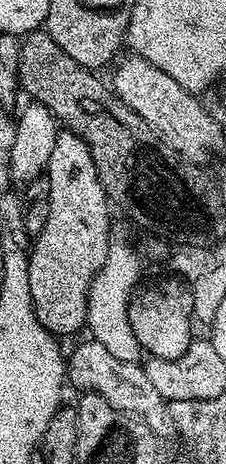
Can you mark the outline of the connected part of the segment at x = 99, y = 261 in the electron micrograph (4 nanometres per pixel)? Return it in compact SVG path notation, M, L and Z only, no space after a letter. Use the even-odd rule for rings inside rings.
M71 129L59 132L54 141L54 149L50 153L48 170L50 181L50 217L46 217L46 225L42 233L35 236L33 247L28 251L28 300L34 305L36 319L45 332L53 337L72 335L85 326L88 318L88 290L102 265L106 265L106 257L110 246L108 230L112 227L112 219L108 216L110 200L102 189L102 181L98 181L98 169L94 165L94 157L90 157L90 149L81 135Z

